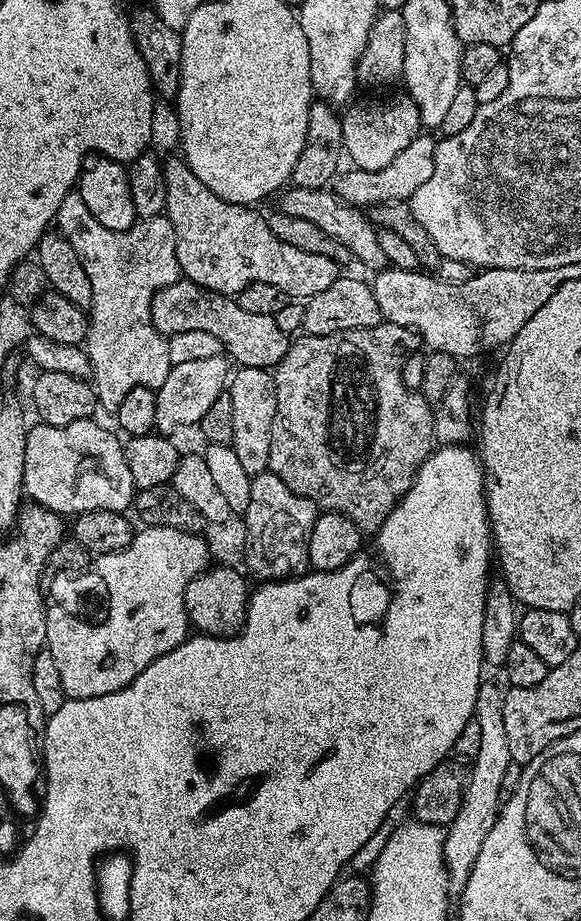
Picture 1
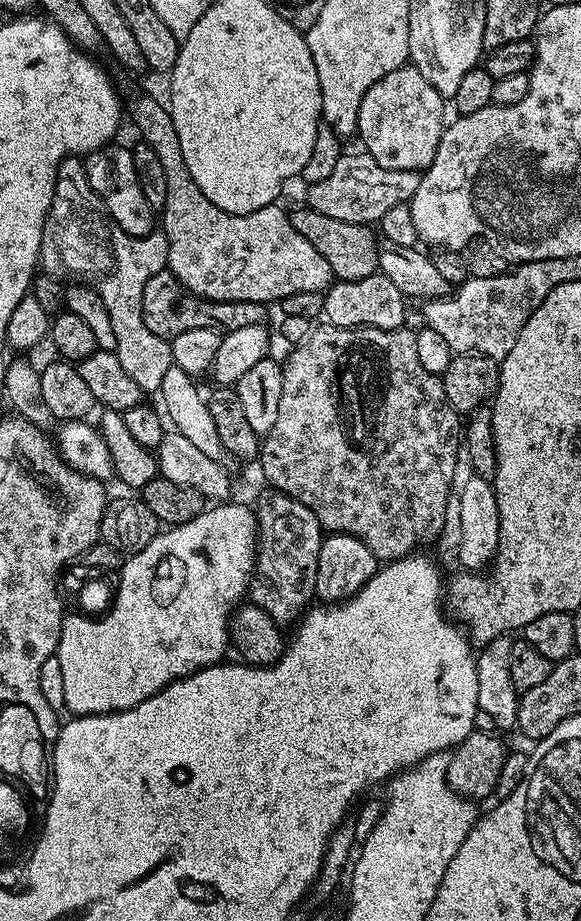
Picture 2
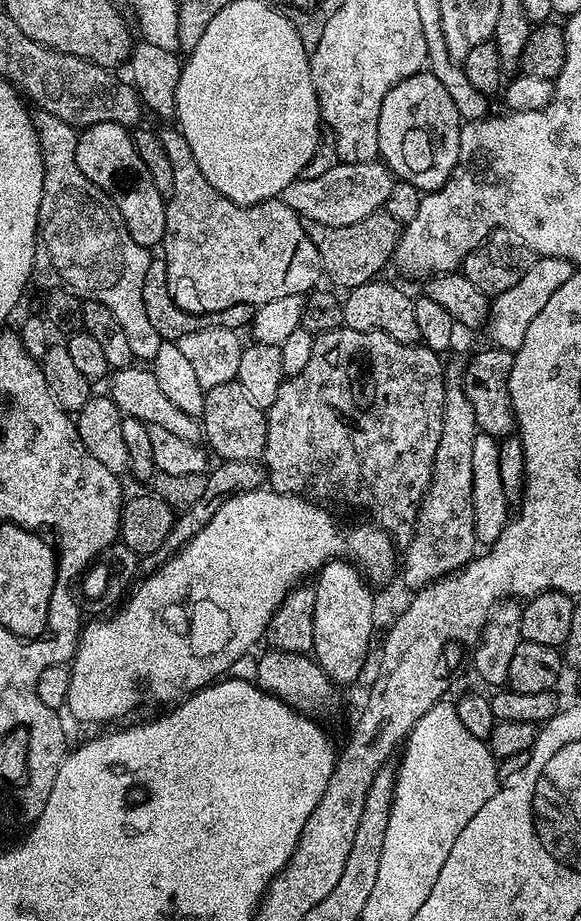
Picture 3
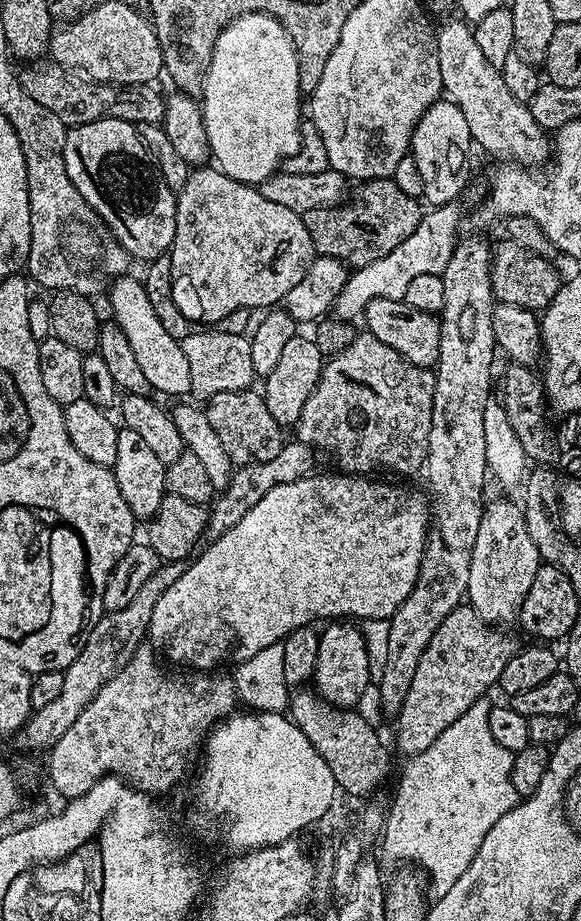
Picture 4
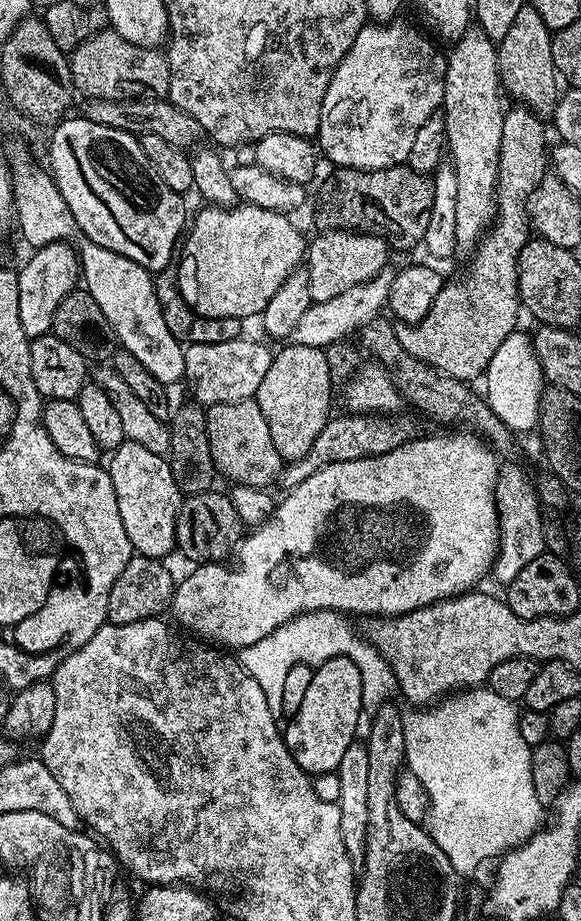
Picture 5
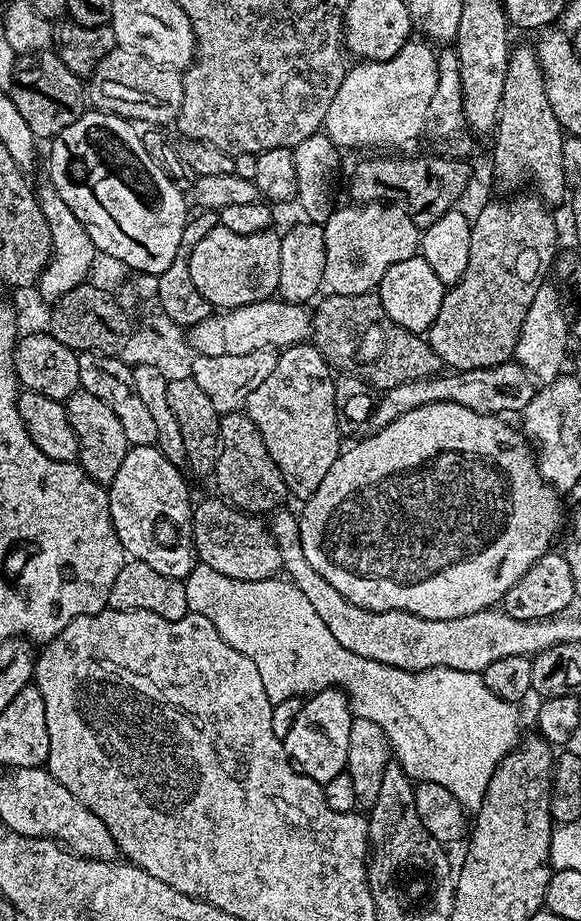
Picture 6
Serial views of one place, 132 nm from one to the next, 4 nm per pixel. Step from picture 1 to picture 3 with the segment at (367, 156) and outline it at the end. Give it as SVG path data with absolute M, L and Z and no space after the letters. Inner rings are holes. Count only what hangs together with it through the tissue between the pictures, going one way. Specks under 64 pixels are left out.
M431 70L416 72L398 82L398 86L394 86L390 94L382 98L382 110L378 114L379 159L387 165L396 180L410 182L424 194L436 192L450 178L458 162L461 127L462 117L458 114L458 106L454 106L454 98L446 94L446 86L438 82Z

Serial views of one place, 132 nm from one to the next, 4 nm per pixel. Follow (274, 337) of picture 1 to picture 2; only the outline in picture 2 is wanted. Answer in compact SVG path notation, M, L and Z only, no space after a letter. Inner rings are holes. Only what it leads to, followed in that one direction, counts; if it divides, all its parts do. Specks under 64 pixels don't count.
M167 270L154 274L150 282L146 282L146 290L142 290L142 318L150 329L150 334L169 342L178 334L186 334L186 330L202 330L214 328L225 333L242 330L242 326L264 324L265 305L258 302L222 302L207 300L194 295L178 282L173 272Z

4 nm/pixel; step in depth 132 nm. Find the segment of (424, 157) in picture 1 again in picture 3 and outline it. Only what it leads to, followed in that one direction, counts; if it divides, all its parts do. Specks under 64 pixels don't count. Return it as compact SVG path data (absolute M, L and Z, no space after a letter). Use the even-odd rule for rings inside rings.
M381 161L370 163L336 163L330 170L326 170L321 177L299 179L286 186L282 194L284 204L290 206L297 215L304 220L322 222L328 226L348 226L354 222L369 217L379 211L389 200L390 190L393 189L395 179Z

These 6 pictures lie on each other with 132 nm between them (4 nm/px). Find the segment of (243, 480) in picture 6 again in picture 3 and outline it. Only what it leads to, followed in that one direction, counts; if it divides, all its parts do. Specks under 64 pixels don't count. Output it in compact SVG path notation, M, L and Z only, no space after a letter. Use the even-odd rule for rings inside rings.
M235 379L205 391L202 436L205 441L208 439L207 447L213 453L216 451L221 461L259 461L266 450L267 429L268 417L265 409L254 406L254 402L246 398L246 390L242 390L242 386Z

